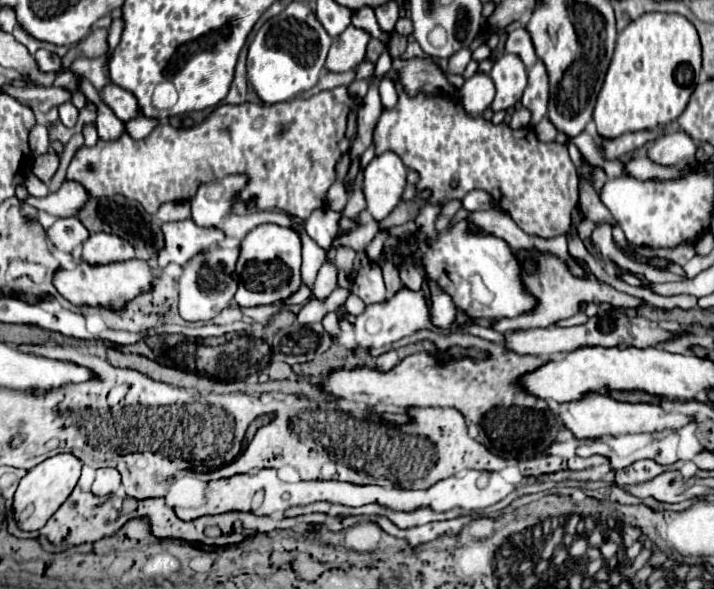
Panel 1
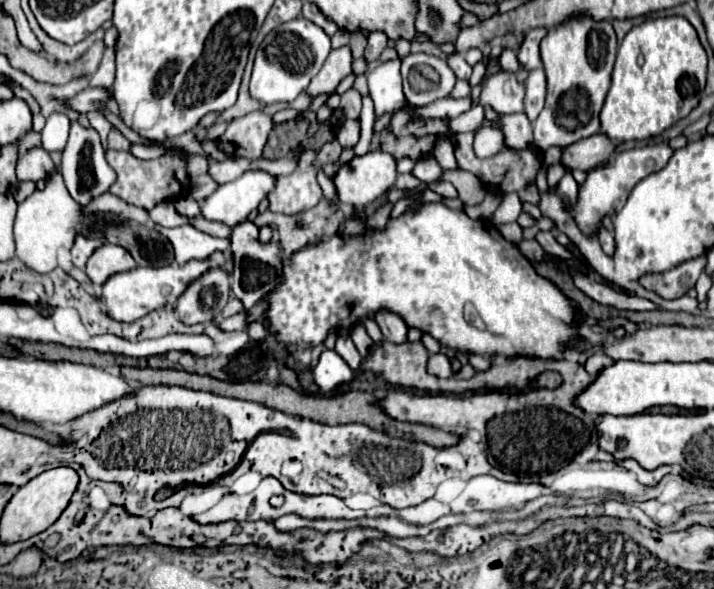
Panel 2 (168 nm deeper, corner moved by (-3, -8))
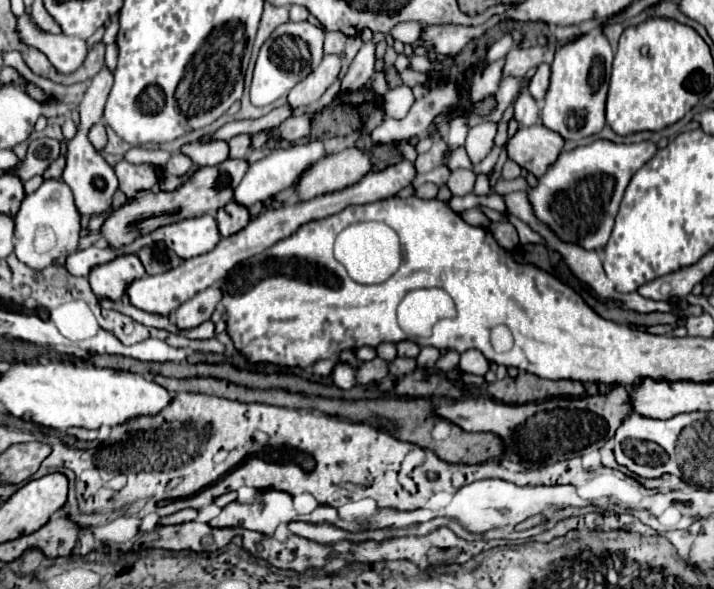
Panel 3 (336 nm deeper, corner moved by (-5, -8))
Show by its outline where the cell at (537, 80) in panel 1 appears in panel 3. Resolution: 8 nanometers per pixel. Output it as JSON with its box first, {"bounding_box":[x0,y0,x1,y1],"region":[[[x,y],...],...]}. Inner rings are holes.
{"bounding_box":[528,64,550,104],"region":[[[540,64],[536,74],[532,76],[530,84],[528,84],[528,90],[530,94],[534,96],[534,100],[538,104],[542,104],[544,96],[546,96],[546,90],[548,90],[548,84],[550,84],[550,66],[548,64]]]}

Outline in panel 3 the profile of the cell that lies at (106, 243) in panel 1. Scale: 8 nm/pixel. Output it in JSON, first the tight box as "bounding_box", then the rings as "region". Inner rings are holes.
{"bounding_box":[88,254,146,300],"region":[[[122,254],[106,264],[98,264],[90,270],[88,280],[98,298],[120,300],[124,296],[126,286],[134,280],[144,276],[146,270],[136,254]]]}

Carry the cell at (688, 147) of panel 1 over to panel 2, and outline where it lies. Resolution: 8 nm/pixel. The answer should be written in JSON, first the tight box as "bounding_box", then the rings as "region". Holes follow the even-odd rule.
{"bounding_box":[568,144,672,234],"region":[[[656,144],[656,146],[644,146],[644,148],[632,148],[626,152],[618,152],[608,162],[594,166],[586,172],[584,184],[578,184],[578,200],[576,204],[568,204],[568,212],[572,214],[576,226],[584,230],[584,234],[596,234],[602,228],[604,216],[614,216],[622,210],[628,194],[640,182],[652,172],[658,172],[666,166],[666,162],[672,156],[672,148],[668,144]]]}

